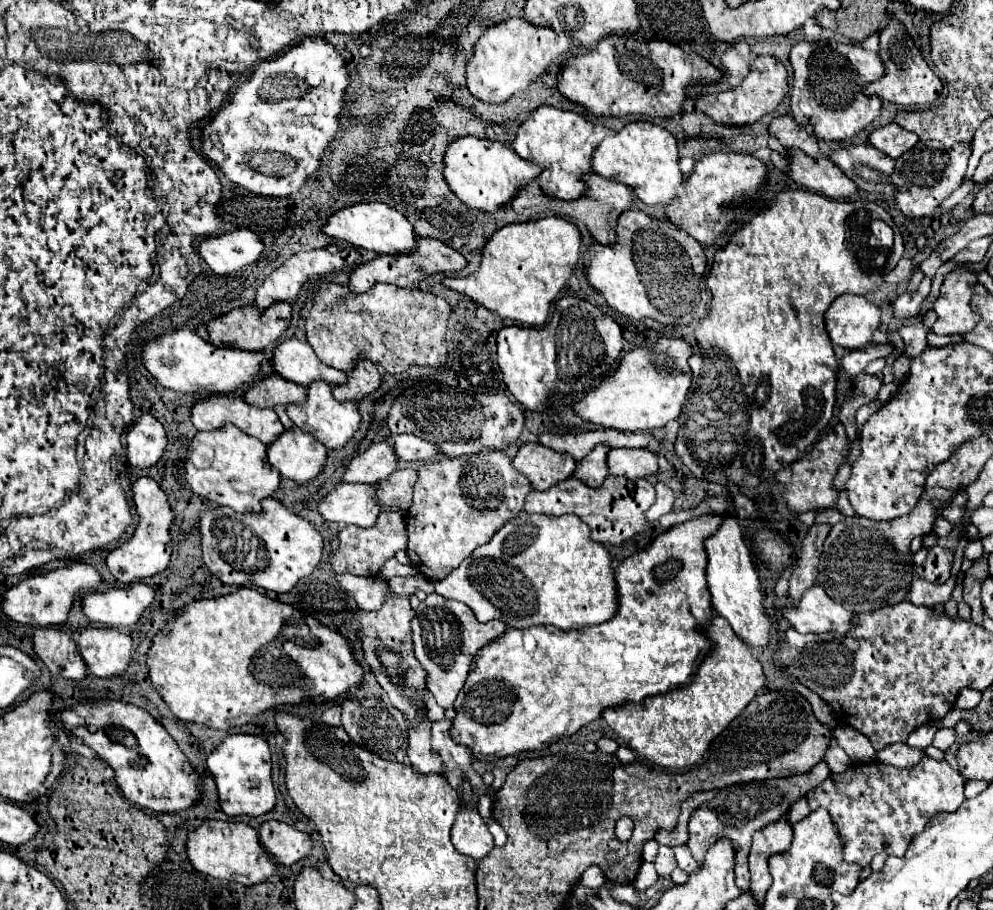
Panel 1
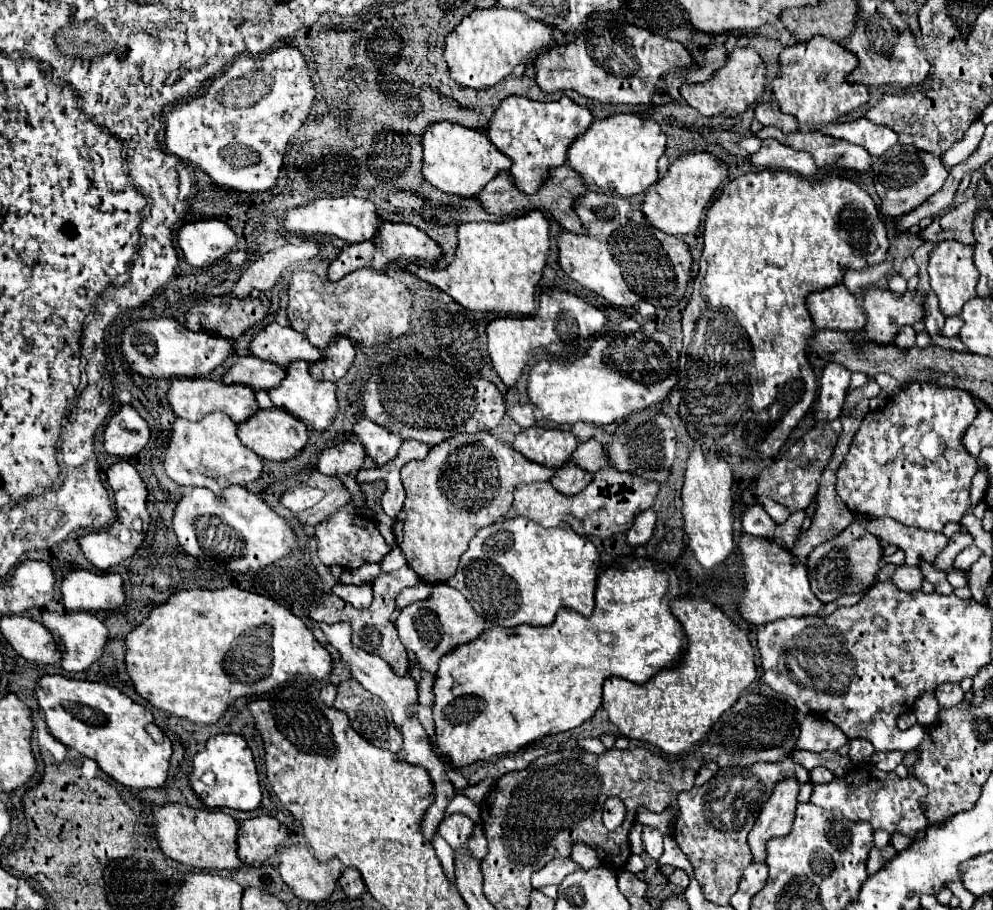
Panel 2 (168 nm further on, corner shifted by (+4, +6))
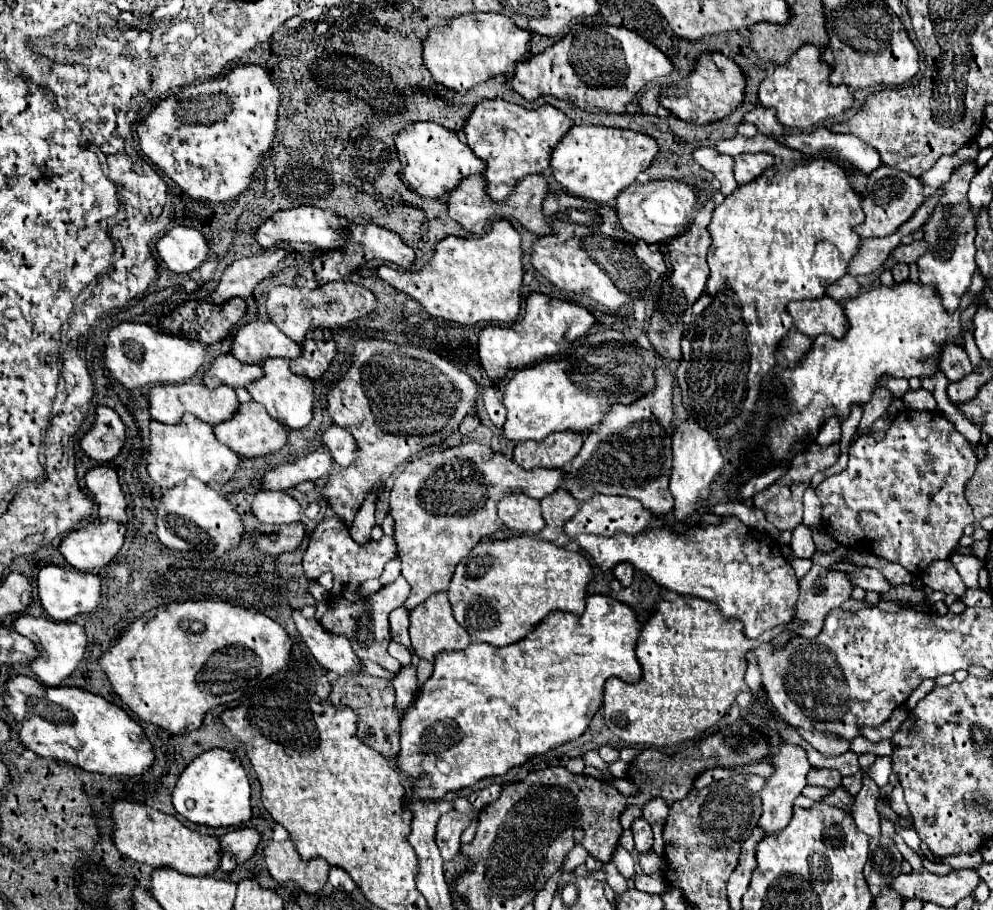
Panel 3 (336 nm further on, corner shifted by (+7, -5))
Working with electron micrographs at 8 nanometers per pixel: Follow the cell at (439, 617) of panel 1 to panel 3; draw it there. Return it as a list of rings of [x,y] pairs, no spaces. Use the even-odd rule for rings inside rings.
[[[439,592],[437,596],[427,598],[423,604],[419,604],[417,608],[411,610],[411,624],[409,624],[409,638],[411,638],[411,648],[413,654],[419,660],[427,660],[427,662],[435,662],[435,656],[443,650],[465,650],[471,644],[471,636],[467,634],[467,630],[455,622],[447,592]]]

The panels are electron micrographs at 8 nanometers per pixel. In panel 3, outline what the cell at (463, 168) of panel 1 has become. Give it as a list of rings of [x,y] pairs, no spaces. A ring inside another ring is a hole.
[[[415,122],[403,128],[395,136],[395,144],[401,158],[401,180],[425,198],[447,198],[451,190],[455,190],[461,180],[471,174],[483,174],[487,168],[485,160],[473,154],[473,150],[457,138],[455,132],[435,124],[435,122]]]

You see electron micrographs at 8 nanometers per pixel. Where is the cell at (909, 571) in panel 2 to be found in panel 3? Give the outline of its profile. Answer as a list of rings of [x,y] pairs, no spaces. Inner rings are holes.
[[[861,568],[855,572],[849,572],[849,580],[863,590],[875,590],[879,594],[885,594],[887,590],[891,590],[889,580],[875,568]]]

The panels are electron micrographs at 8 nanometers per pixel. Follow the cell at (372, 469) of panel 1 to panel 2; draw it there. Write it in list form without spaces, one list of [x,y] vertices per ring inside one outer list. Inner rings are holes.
[[[350,437],[338,445],[324,449],[316,463],[316,469],[320,473],[340,477],[342,483],[353,493],[354,504],[361,508],[367,507],[367,504],[354,475],[360,471],[364,459],[366,453],[362,451],[362,445]]]

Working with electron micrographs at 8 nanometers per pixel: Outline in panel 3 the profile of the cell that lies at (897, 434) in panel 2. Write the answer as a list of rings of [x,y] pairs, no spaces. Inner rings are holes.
[[[901,410],[895,414],[883,440],[877,442],[869,434],[859,436],[849,448],[847,468],[815,488],[823,504],[823,530],[849,550],[871,552],[897,562],[913,576],[923,574],[927,564],[949,558],[963,536],[963,528],[975,522],[965,500],[965,486],[975,474],[977,463],[965,436],[941,412]]]

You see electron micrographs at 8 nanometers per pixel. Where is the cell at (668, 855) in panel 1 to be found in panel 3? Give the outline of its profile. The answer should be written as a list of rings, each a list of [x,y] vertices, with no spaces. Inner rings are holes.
[[[637,818],[633,822],[633,826],[631,826],[631,832],[633,832],[633,838],[635,838],[635,850],[639,854],[651,852],[651,848],[653,848],[653,830],[647,824],[647,820],[645,818]]]

